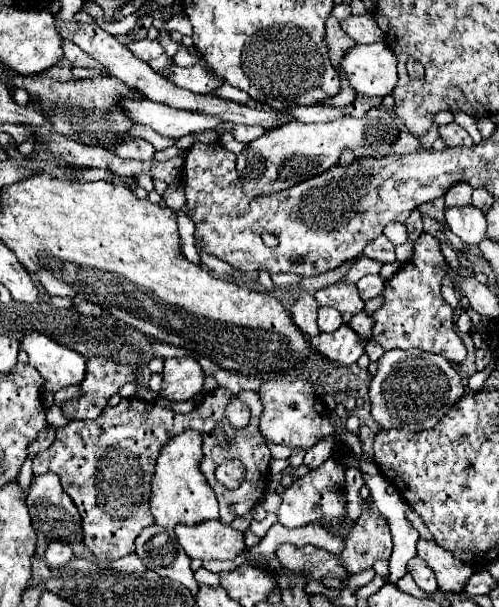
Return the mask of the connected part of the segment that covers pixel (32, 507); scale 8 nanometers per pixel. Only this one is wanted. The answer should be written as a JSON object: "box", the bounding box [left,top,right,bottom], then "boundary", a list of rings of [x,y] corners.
{"box":[27,473,83,543],"boundary":[[[45,473],[45,475],[33,475],[29,493],[27,493],[27,509],[31,515],[31,523],[35,533],[49,541],[61,541],[61,543],[79,543],[83,541],[83,529],[81,529],[81,517],[71,501],[71,497],[63,491],[59,483],[59,475]]]}

